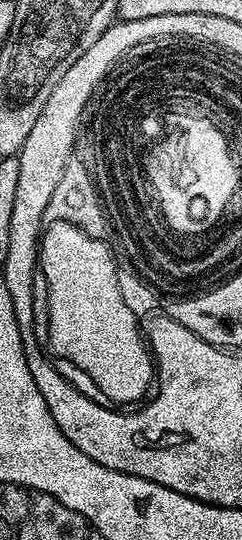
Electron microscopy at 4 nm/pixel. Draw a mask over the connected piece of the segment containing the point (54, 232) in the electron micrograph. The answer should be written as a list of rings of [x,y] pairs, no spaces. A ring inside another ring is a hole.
[[[50,220],[40,236],[39,271],[47,287],[50,350],[84,371],[105,397],[104,400],[113,405],[122,405],[139,400],[148,391],[155,377],[155,365],[143,340],[139,319],[129,310],[124,299],[121,273],[117,271],[110,250],[112,248],[102,238],[92,236],[68,220]]]

